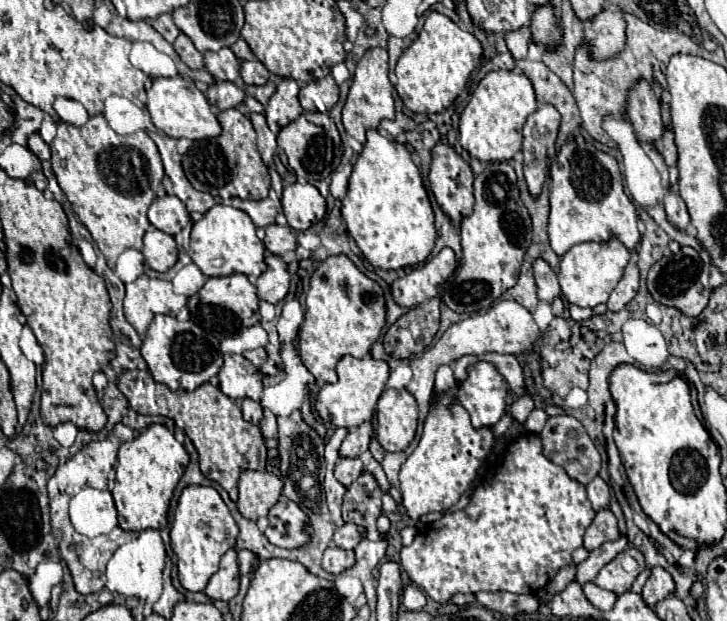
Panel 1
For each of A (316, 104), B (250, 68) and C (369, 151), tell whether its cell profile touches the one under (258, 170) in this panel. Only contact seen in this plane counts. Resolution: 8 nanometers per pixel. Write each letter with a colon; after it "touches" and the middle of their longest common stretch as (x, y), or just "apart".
A: apart
B: apart
C: apart

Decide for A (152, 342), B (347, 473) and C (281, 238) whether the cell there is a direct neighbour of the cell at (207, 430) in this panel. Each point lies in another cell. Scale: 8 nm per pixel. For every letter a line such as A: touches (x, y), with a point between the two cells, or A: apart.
A: touches (170, 388)
B: apart
C: apart

